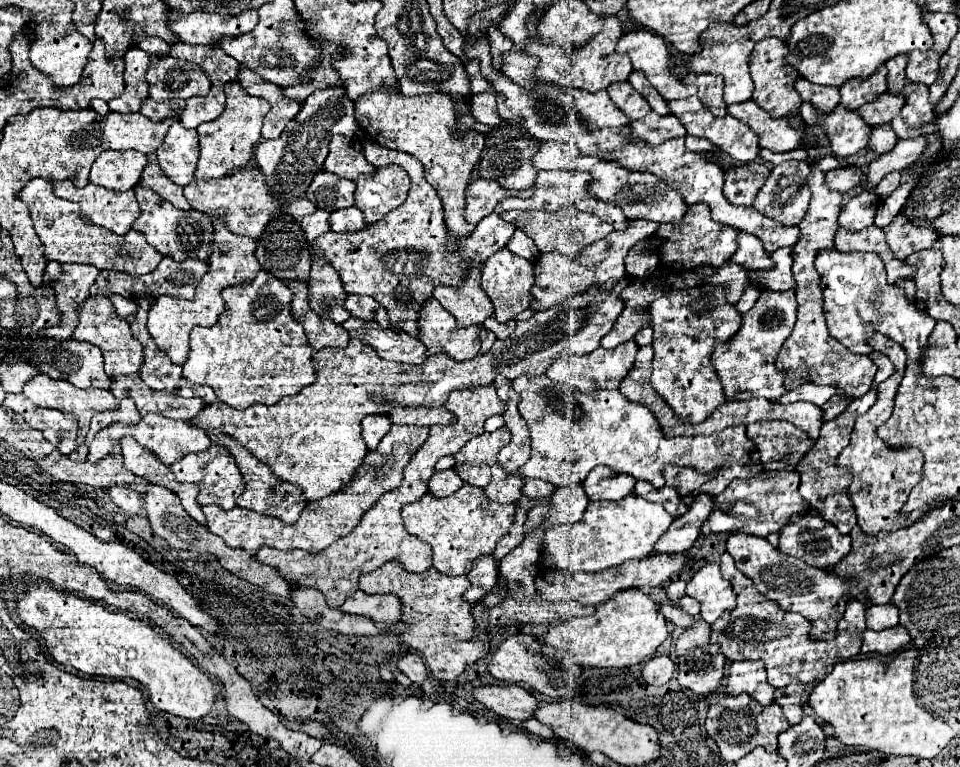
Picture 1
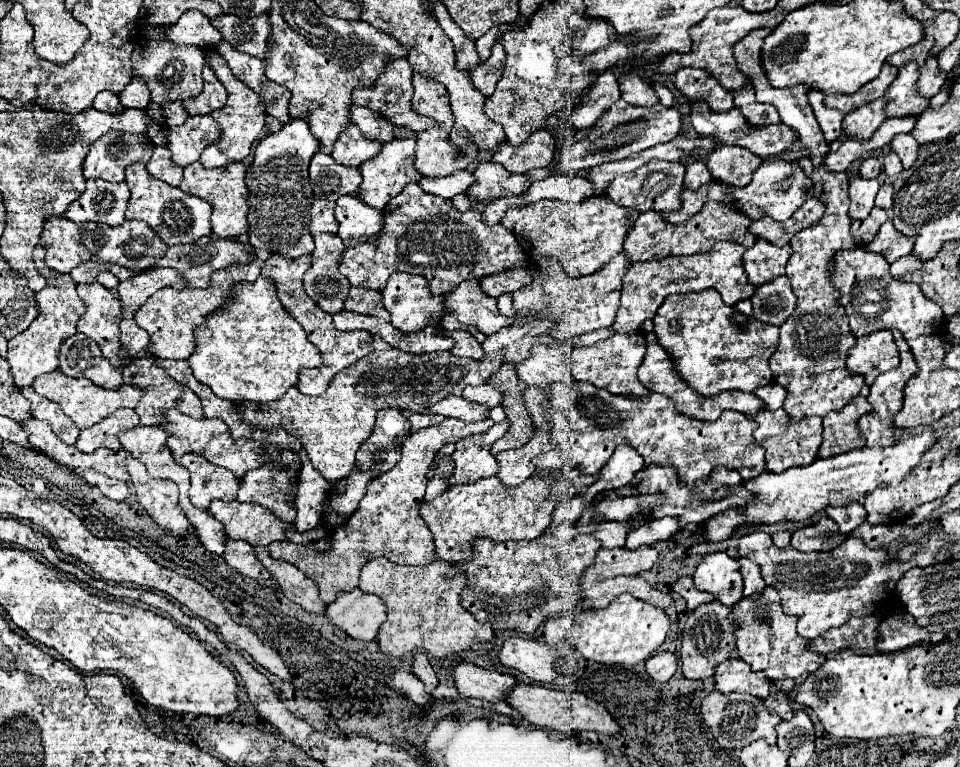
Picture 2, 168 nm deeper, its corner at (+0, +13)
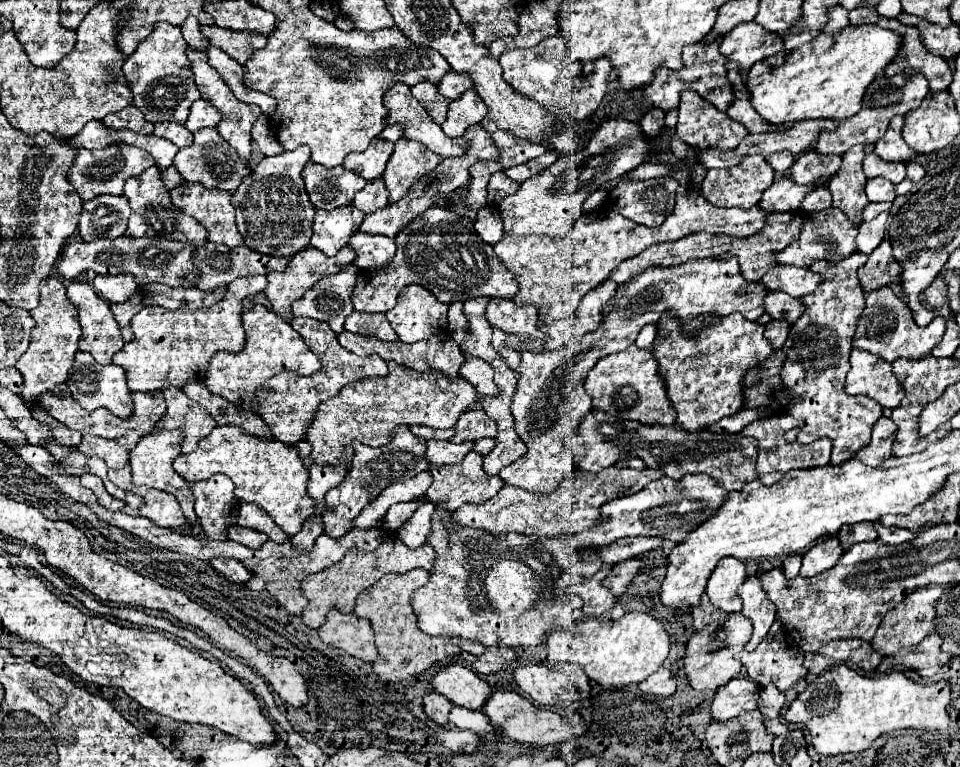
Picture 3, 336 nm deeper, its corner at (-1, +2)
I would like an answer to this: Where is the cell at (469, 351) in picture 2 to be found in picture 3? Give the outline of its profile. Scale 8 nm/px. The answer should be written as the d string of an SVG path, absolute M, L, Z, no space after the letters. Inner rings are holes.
M468 357L466 363L462 365L460 369L460 375L464 379L468 379L474 389L482 395L498 395L498 389L496 385L492 383L492 377L494 377L494 371L488 363L484 363L482 359L476 359L476 357Z

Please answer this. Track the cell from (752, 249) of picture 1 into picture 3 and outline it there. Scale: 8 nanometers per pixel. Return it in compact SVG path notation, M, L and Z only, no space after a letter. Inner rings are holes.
M778 263L776 267L770 267L764 273L760 283L768 291L784 291L792 297L802 297L802 295L812 293L818 287L820 279L822 277L818 273L812 273L810 269L804 271L802 267L792 267L792 265Z

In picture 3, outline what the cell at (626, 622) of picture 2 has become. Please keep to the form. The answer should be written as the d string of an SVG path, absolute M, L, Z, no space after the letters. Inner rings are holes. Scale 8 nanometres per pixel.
M630 611L616 621L588 619L572 629L552 631L546 639L550 665L558 661L568 661L580 665L590 679L600 685L624 687L628 683L640 683L652 671L658 671L670 649L670 635L664 625L644 611Z

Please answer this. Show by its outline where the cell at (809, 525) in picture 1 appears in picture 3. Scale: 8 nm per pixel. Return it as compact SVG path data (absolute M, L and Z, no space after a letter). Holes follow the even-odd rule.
M832 535L832 537L828 537L828 539L820 539L816 545L812 545L812 547L804 553L800 575L812 577L812 575L818 575L818 573L834 567L842 553L844 553L844 551L842 551L840 541L838 541L836 535Z

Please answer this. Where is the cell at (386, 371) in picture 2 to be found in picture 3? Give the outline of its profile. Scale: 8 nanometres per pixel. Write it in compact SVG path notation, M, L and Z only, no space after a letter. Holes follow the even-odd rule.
M388 361L388 375L384 379L362 379L360 383L350 383L348 387L344 387L344 391L340 391L340 395L320 403L312 423L308 425L304 441L312 445L312 453L310 453L312 463L316 465L346 463L350 467L352 455L354 455L352 441L360 441L370 447L382 447L384 443L390 441L390 433L396 425L426 425L434 429L448 429L456 423L460 413L464 413L474 401L476 401L476 389L472 387L472 383L464 381L464 377L460 375L450 379L442 371L420 373L420 371L412 371L404 365Z

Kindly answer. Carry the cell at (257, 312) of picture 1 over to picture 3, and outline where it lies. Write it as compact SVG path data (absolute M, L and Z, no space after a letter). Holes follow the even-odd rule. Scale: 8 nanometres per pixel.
M254 303L242 317L244 331L246 331L246 345L238 353L218 351L208 365L204 385L212 395L220 395L222 399L228 399L230 403L236 403L236 407L242 409L254 409L256 403L256 391L262 387L268 379L282 371L294 371L298 375L312 375L322 365L318 357L306 347L304 339L292 329L292 325L284 319L280 319L272 309Z

